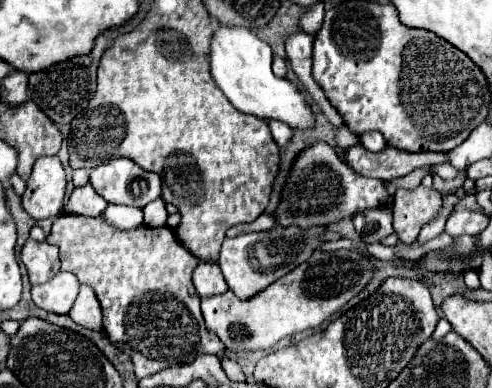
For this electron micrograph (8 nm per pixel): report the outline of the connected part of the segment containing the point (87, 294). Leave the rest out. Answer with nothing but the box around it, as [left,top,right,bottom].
[69,284,101,330]

